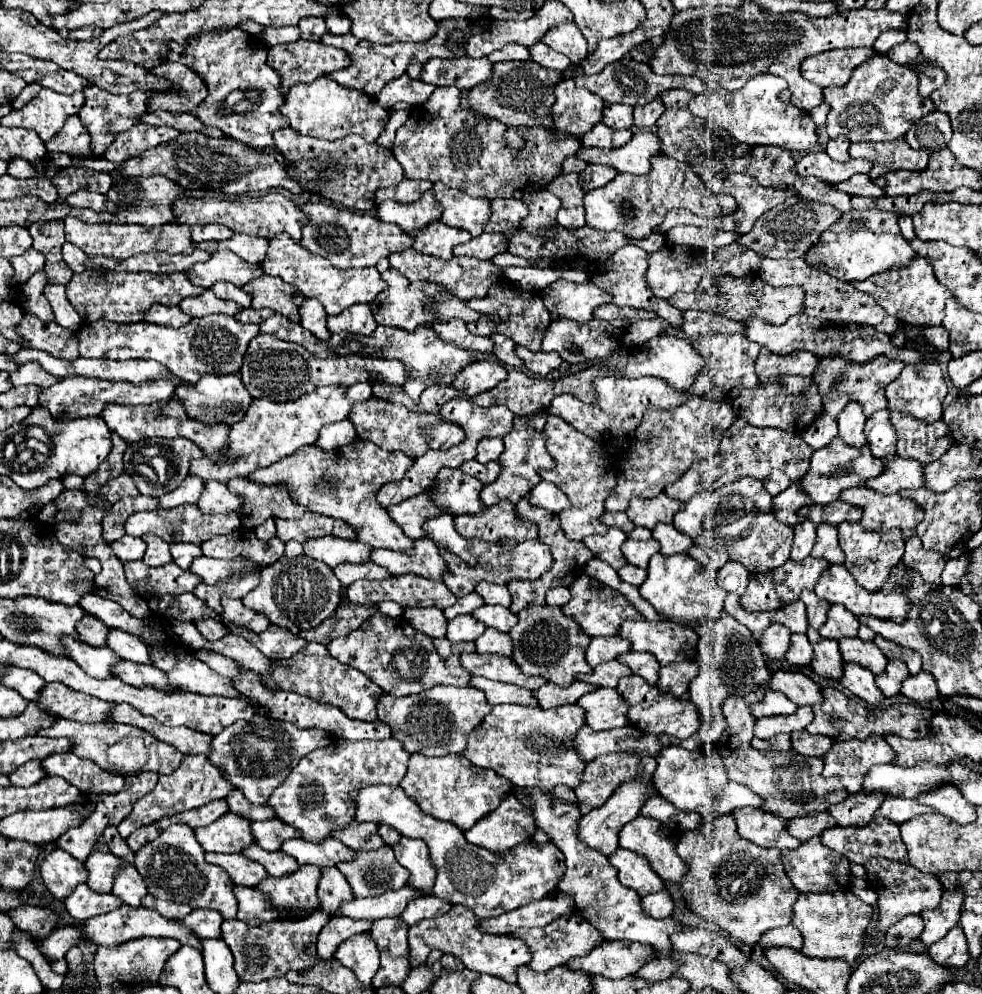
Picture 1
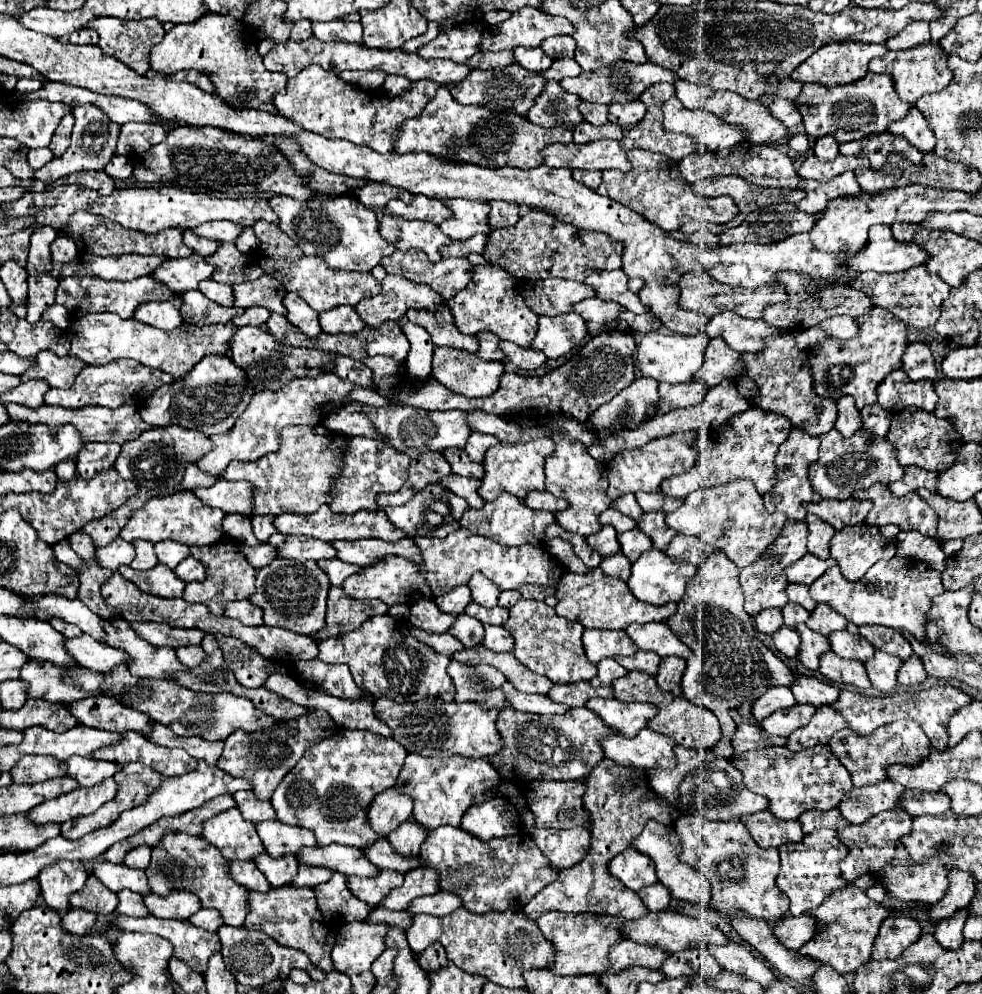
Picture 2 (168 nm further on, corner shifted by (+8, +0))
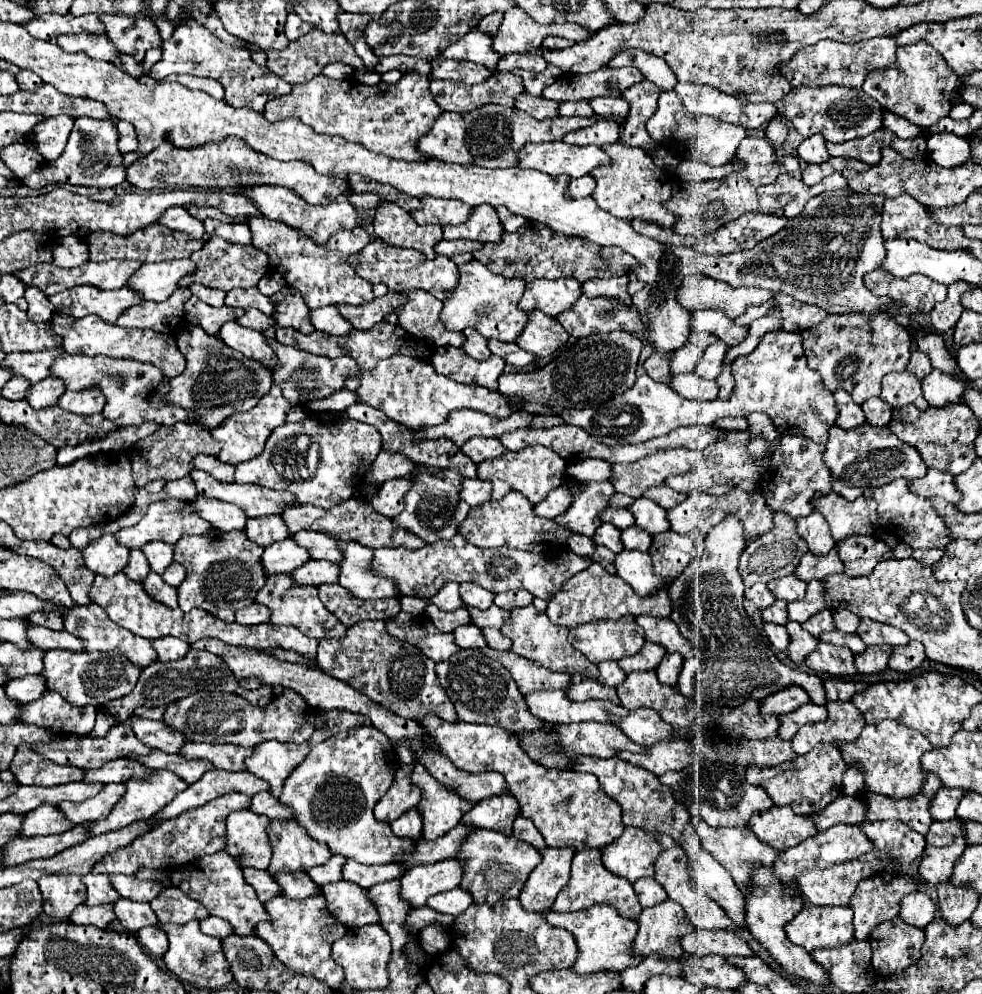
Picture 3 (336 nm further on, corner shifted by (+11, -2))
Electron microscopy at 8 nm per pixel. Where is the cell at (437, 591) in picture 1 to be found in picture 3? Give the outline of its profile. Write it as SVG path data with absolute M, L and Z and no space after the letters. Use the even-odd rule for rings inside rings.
M343 541L345 559L339 565L341 575L339 583L357 599L387 599L387 597L401 597L393 579L381 577L371 571L373 549L363 547L359 543Z

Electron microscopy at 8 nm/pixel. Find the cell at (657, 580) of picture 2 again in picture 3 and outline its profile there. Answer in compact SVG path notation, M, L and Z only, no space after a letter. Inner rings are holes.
M621 551L615 559L617 575L633 587L633 591L641 597L653 595L659 587L667 587L667 579L655 575L649 553L641 551Z

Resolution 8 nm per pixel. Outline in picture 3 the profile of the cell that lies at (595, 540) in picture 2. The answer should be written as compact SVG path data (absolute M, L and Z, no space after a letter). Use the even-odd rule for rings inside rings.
M603 523L603 525L595 531L595 535L593 535L593 539L595 539L597 545L609 547L613 553L621 553L621 551L623 551L623 543L621 543L619 537L621 537L621 531L619 531L617 527L613 527L611 523Z

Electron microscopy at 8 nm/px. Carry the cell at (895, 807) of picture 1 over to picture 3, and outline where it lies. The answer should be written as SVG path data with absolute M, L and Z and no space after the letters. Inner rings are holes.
M941 787L941 789L935 793L935 797L931 799L931 803L929 803L931 817L933 817L935 821L949 821L949 819L955 819L955 807L959 805L961 795L965 795L965 791Z

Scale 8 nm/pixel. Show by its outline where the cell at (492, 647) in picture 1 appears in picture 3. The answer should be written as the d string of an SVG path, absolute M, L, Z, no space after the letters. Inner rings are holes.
M483 629L483 637L487 641L487 647L491 649L501 649L501 651L509 651L511 649L511 641L499 631L499 629Z

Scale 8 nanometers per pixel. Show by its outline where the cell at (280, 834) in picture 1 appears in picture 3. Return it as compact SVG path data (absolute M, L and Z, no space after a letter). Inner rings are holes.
M293 819L287 821L271 821L267 827L273 857L269 865L269 873L295 873L307 871L315 865L325 863L331 853L323 843L317 843L299 823Z

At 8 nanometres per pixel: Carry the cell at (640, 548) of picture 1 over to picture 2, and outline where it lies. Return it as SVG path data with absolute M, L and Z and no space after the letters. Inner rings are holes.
M638 529L620 533L620 535L618 535L618 541L620 541L622 553L628 557L630 563L634 563L644 551L650 551L650 549L652 549L650 537L646 537L646 535L644 535L642 531L638 531Z

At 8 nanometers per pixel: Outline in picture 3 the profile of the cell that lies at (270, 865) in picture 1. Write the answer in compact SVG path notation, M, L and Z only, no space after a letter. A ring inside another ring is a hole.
M277 873L273 875L273 879L279 883L283 895L289 899L305 899L319 889L305 873Z

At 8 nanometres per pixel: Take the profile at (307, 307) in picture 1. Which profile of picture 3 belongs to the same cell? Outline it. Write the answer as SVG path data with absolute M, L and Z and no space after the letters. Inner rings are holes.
M283 287L279 293L271 297L275 305L275 321L281 327L291 327L301 333L311 333L313 325L309 321L309 307L305 305L299 291L293 287Z

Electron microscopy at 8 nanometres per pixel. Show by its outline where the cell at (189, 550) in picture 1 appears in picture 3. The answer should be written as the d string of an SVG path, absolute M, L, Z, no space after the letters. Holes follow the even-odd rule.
M155 541L155 543L147 543L141 547L141 551L145 553L149 565L151 565L151 571L163 575L163 571L171 565L173 561L173 551L175 547L169 545L169 543L163 543L163 541Z

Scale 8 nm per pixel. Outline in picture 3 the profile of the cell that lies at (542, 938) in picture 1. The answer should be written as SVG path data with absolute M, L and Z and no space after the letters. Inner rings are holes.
M595 905L591 909L583 909L577 913L563 913L563 915L547 911L545 919L551 927L561 927L575 937L579 957L571 969L579 975L597 973L597 971L623 971L635 963L641 963L641 959L627 955L627 949L631 949L631 943L637 935L637 921L629 921L629 919L619 917L613 907Z

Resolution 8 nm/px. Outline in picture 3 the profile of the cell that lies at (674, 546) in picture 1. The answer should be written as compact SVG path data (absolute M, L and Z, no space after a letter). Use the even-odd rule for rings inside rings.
M635 499L633 505L629 505L629 511L635 515L635 525L643 531L647 531L651 537L669 531L667 511L653 503L651 499Z

